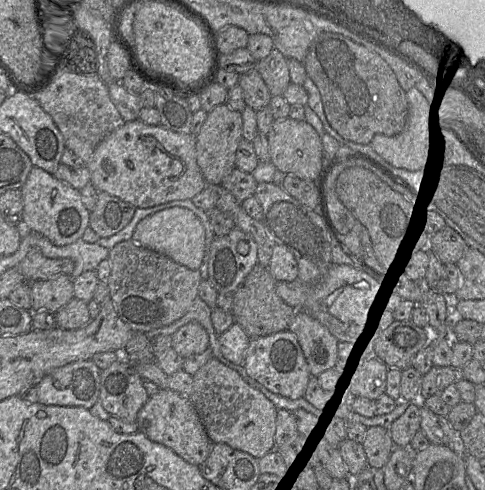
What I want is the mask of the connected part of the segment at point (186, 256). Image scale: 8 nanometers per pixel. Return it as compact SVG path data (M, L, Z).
M174 206L143 218L136 226L134 243L167 256L191 270L199 270L203 256L205 233L199 218L188 208Z

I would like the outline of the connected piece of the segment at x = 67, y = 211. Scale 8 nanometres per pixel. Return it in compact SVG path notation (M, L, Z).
M33 166L21 187L23 229L46 237L56 246L65 246L79 240L89 226L90 211L81 200L80 190L57 179L53 174Z

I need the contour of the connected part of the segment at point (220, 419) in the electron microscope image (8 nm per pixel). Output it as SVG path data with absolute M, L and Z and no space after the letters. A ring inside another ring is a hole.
M211 357L193 376L189 400L195 408L212 443L224 443L259 459L275 448L277 408L259 390L247 384L240 374Z

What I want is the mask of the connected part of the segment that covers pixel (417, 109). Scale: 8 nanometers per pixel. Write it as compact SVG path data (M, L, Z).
M416 89L406 91L408 115L404 129L397 135L375 135L369 146L373 152L396 168L409 171L424 170L431 159L437 141L437 122L430 105Z

